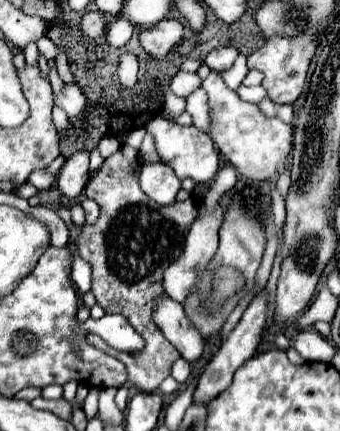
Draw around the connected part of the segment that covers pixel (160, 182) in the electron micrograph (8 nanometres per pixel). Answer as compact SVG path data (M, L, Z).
M156 162L156 164L146 164L142 168L140 186L148 194L148 198L152 198L162 206L168 206L174 202L180 190L180 180L172 172L172 168L168 168L164 162Z

